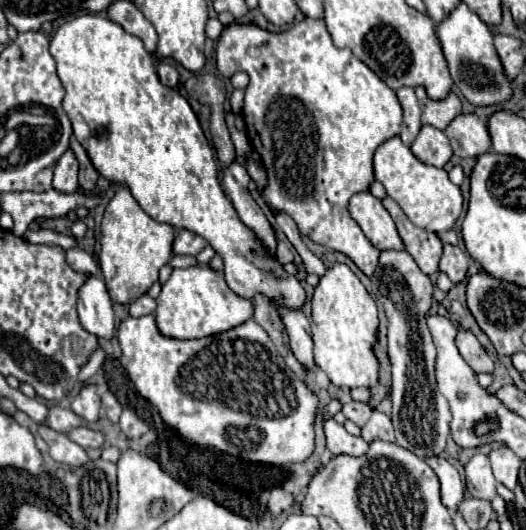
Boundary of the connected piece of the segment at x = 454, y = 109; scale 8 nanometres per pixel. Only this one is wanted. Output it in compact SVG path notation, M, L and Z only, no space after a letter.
M416 87L416 97L422 109L422 123L428 123L438 129L444 129L462 111L460 99L452 91L444 99L434 101L426 95L424 87Z

